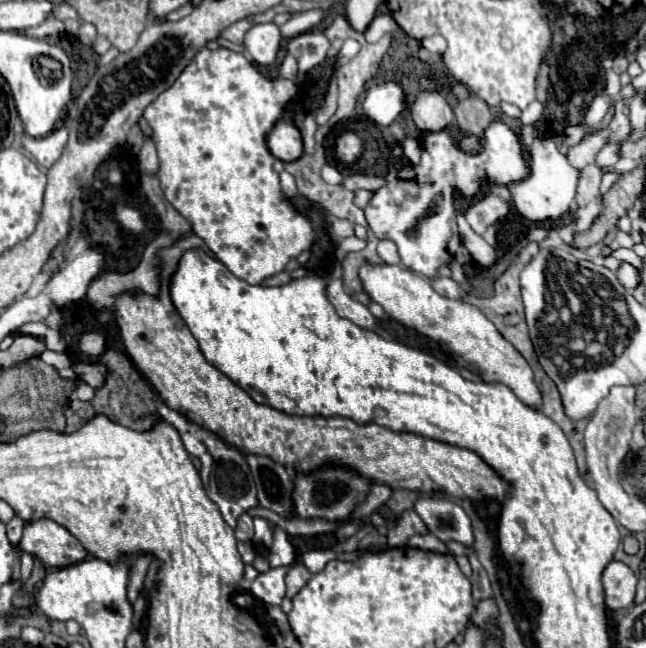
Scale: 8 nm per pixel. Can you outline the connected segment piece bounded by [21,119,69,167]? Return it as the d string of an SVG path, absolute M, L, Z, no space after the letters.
M69 119L65 121L63 129L55 129L43 139L33 139L33 137L21 139L23 147L35 157L35 161L41 167L51 167L59 159L65 143L67 143L67 123L69 123Z

